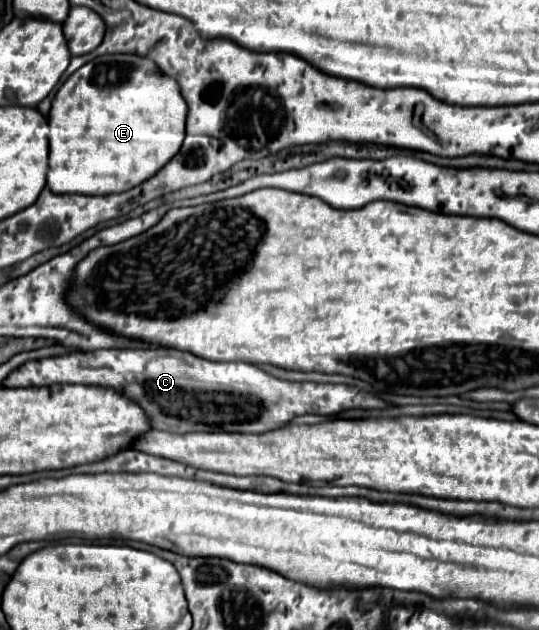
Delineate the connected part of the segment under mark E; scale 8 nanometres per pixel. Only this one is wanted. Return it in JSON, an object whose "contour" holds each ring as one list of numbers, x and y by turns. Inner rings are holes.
{"contour":[[115,53,115,55,103,55,97,57,93,61,89,61,87,65,83,65,81,69,77,69,55,93,53,99,53,107,49,111,49,173,47,173,47,187,53,193,83,193,83,195,109,195,109,193,123,193,127,189,137,187,139,183,143,183,145,179,153,177,163,165,167,165,181,149,183,139,185,139,185,119,187,119,187,103,181,97,179,85,171,79,165,77,157,71,155,63,149,61,147,57,141,55,133,55,133,53]]}

